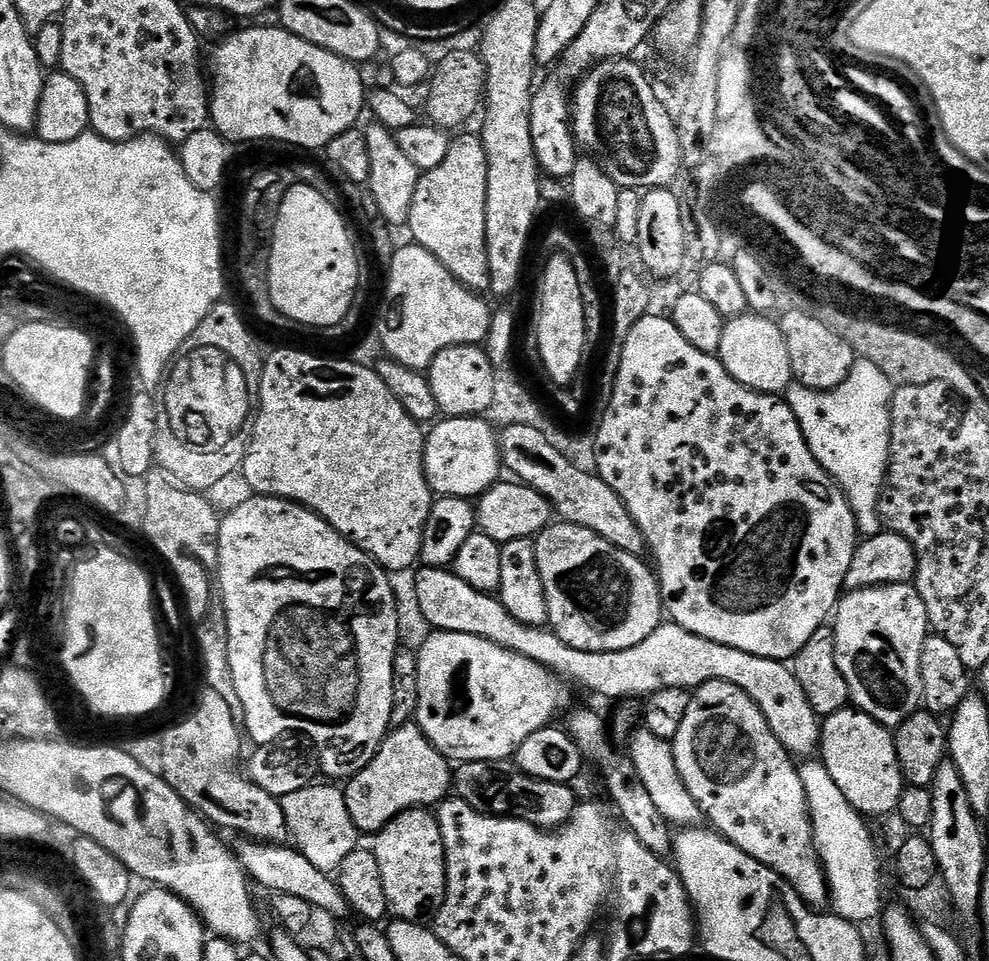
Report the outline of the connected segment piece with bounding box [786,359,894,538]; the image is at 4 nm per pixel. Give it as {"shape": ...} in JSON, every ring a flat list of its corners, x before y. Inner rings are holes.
{"shape":[[857,359,842,386,819,392,795,382,789,384,786,399,798,426,818,458,822,470,830,474,850,502,861,537,876,536,882,530,880,492,888,475,888,451,892,433,892,393,894,385,874,362]]}

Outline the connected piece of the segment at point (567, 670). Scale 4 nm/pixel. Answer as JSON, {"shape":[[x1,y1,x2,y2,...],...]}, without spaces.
{"shape":[[421,567,416,573,418,601,422,608,422,615,432,630,438,632,457,632,458,634,474,634,478,638,486,638,522,658,530,658,538,662,542,667,549,668,557,676,565,681,577,684,596,696,605,696,608,700,624,700,627,696,640,696,647,698,658,690,674,690,675,688,686,688,695,690,701,688,706,682,721,680,738,686,738,690,745,692,752,701,762,710,770,730,782,742,787,752,796,758,812,758,820,750,820,726,821,717,816,715,815,710,806,702,806,694,802,694,802,686,798,686,798,678,792,673,791,667,785,661,771,660,770,658,758,658,754,654,746,654,746,650,734,650,730,646,722,646,722,642,710,642,710,638,702,638,698,634,690,634,682,626,671,622,662,622,638,646,630,646,626,650,614,650,613,652,591,652,590,650,578,650,552,631,551,627,535,628,526,626,502,606,502,602,493,593,474,590,472,584,462,582,455,572,448,568]]}

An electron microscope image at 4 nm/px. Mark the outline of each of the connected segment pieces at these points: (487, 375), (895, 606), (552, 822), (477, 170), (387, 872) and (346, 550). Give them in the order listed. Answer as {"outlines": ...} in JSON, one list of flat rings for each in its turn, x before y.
{"outlines":[[[459,344,442,350,426,369,430,390,434,390,434,402,438,402,445,417,484,414,493,401,496,372,485,349,474,344]],[[880,584,877,588,858,588,848,590,841,595,834,613,834,631,836,633,836,657,838,658,838,670,842,670,842,678,846,678,846,686,851,703,860,711,873,716,879,724,889,730,895,730,900,724,906,722,914,713,922,708,922,642,930,635,926,606,918,594,918,590,912,584]],[[508,760,474,762,470,765,470,772,476,775,476,785,466,793,466,799,468,804,477,808,479,812,504,814,514,810,518,820,530,822,536,828,555,830,568,823,578,803,578,797,572,793,571,783,546,782,528,776]],[[479,135,458,136,451,141,446,158,421,175,406,228,412,231,411,239,430,250,458,282,484,294,492,287,486,258,486,150]],[[407,808,375,837,374,851,386,889,388,911,397,920,424,922,435,917,446,898,446,854,442,830,428,808]],[[253,494,248,501,235,506,231,509,229,516,225,515,220,522,220,533,218,534,218,574,220,575,220,593,224,599,224,613,226,614,226,626,228,627,228,641,230,642,230,674,234,678,234,690,238,690,238,702,242,702,242,710,244,711,243,731,253,740,256,746,272,746,277,743,279,736,284,736,287,732,305,732,314,743,320,747,318,751,318,768,321,773,324,772,336,782,344,782,349,778,357,776,367,764,373,760,378,754,378,750,382,746,385,736,388,735,391,724,391,707,394,706,394,660,398,649,401,647,398,630,398,610,396,609,394,590,390,588,388,581,388,573,380,567,376,561,357,548,355,544,350,543,345,536,340,536,338,530,334,530,322,517,316,512,312,512,309,508,305,508,302,504,296,504,293,500,280,500,277,496,262,496]]]}

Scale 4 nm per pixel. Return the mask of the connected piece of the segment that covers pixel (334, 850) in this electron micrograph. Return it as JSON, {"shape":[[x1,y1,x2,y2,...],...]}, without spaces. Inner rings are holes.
{"shape":[[313,782,306,790,279,797,284,817,288,823,288,835,294,841,296,851,301,852,318,870,335,873,352,856,358,846,358,833,346,810,346,798,339,787,331,783],[336,787,336,788,331,788]]}

